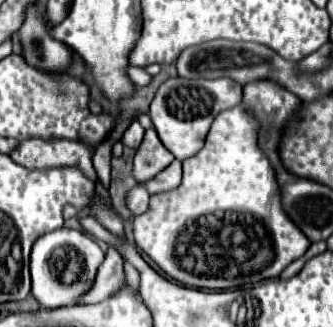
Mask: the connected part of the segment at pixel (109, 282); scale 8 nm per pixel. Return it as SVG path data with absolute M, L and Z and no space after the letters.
M108 249L104 263L98 269L96 281L92 289L84 295L84 303L98 303L102 299L108 299L118 291L118 287L126 285L126 275L124 275L124 259L116 249Z

